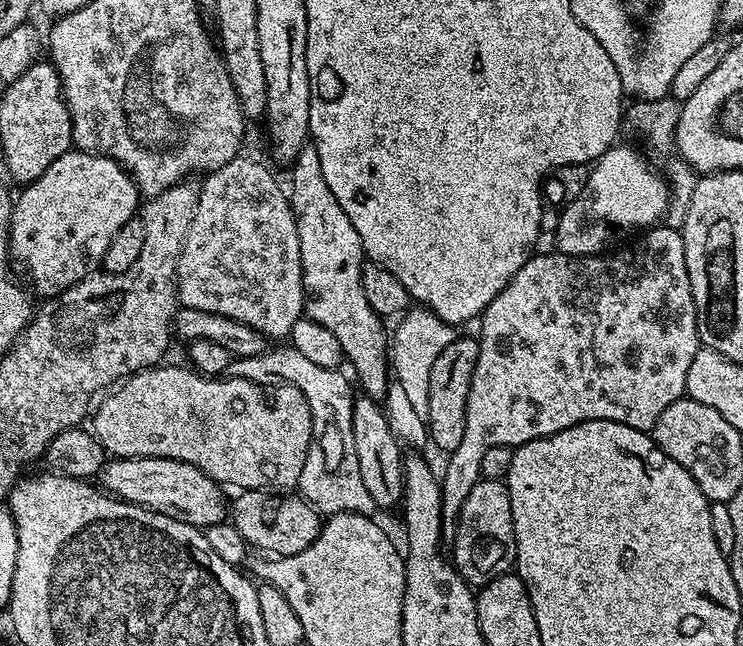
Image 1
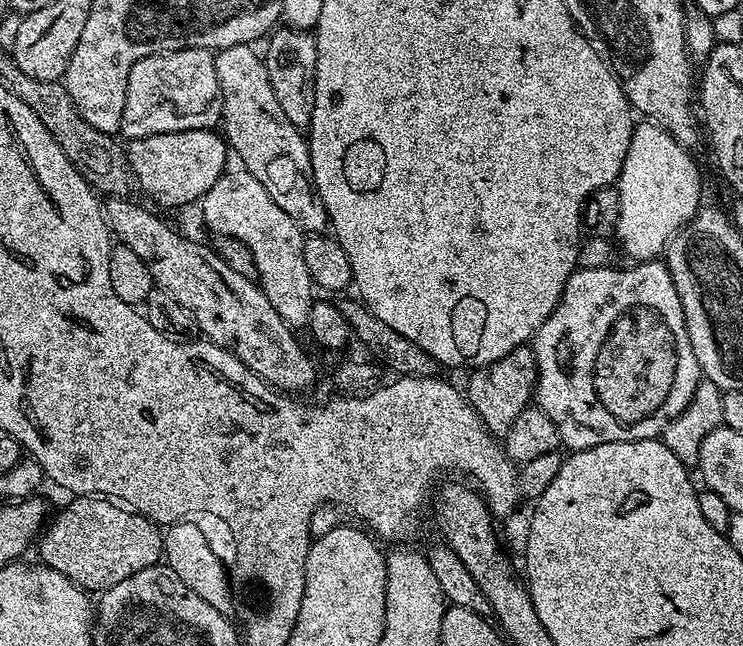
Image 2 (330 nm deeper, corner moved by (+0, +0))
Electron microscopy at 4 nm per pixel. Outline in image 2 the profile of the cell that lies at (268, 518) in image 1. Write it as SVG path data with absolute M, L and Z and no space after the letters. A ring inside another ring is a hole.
M72 496L69 501L39 537L38 560L45 568L66 574L89 594L99 594L126 582L138 570L155 568L161 563L165 535L161 525L111 498Z

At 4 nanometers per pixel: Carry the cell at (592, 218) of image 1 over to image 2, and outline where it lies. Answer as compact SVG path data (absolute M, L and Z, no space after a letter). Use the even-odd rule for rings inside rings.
M640 122L633 127L630 150L626 150L626 162L622 162L620 177L614 185L618 190L618 220L614 240L618 248L620 243L629 261L657 259L665 251L668 241L700 211L700 168L692 161L692 155L689 149L682 147L666 129L659 128L657 124Z

